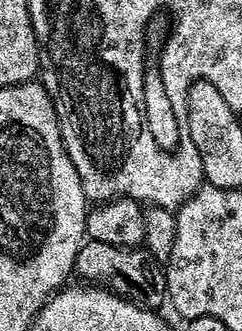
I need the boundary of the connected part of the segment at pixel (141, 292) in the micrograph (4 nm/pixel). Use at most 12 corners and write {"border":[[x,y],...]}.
{"border":[[86,240],[78,279],[128,302],[166,301],[162,267],[144,248]]}

